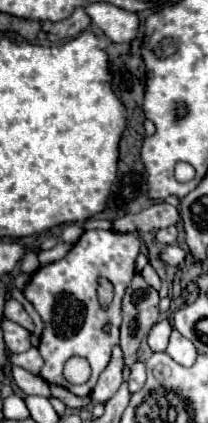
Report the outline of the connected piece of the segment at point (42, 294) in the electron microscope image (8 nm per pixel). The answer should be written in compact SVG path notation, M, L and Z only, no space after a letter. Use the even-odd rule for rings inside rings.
M85 231L75 247L59 261L39 267L27 281L23 295L33 303L37 313L43 319L43 337L39 341L41 357L45 365L41 377L47 383L61 385L71 393L85 397L91 393L97 383L99 373L111 359L111 349L119 343L119 325L121 325L121 299L135 275L135 259L139 255L141 241L133 233L119 231ZM105 277L113 283L115 295L109 307L101 307L97 299L97 279ZM103 323L111 323L111 333L103 333ZM69 357L85 357L91 365L91 377L83 385L71 385L63 377L63 365Z

